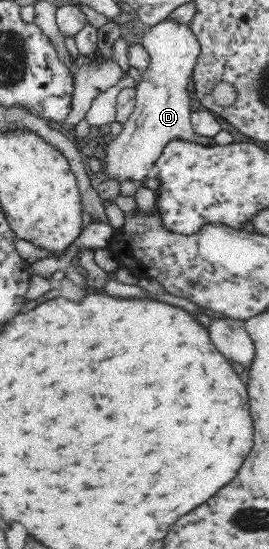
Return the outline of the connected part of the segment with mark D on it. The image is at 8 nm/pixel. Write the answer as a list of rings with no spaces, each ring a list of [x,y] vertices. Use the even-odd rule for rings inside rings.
[[[167,18],[158,22],[155,26],[148,27],[143,31],[139,42],[149,52],[149,66],[141,73],[141,80],[136,84],[136,103],[129,118],[122,123],[122,130],[111,140],[106,147],[105,174],[108,178],[115,178],[120,183],[125,180],[133,180],[136,183],[145,179],[150,168],[156,164],[163,147],[171,139],[182,138],[202,146],[213,146],[214,137],[199,136],[195,134],[190,123],[189,109],[191,106],[191,96],[189,96],[189,82],[192,81],[195,64],[200,60],[201,43],[197,35],[193,33],[190,23],[181,22],[175,18]]]

